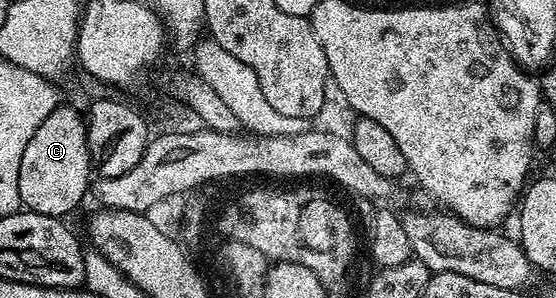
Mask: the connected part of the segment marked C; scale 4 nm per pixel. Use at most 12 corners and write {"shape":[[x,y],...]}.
{"shape":[[59,106],[20,158],[23,209],[69,217],[92,184],[86,121]]}

